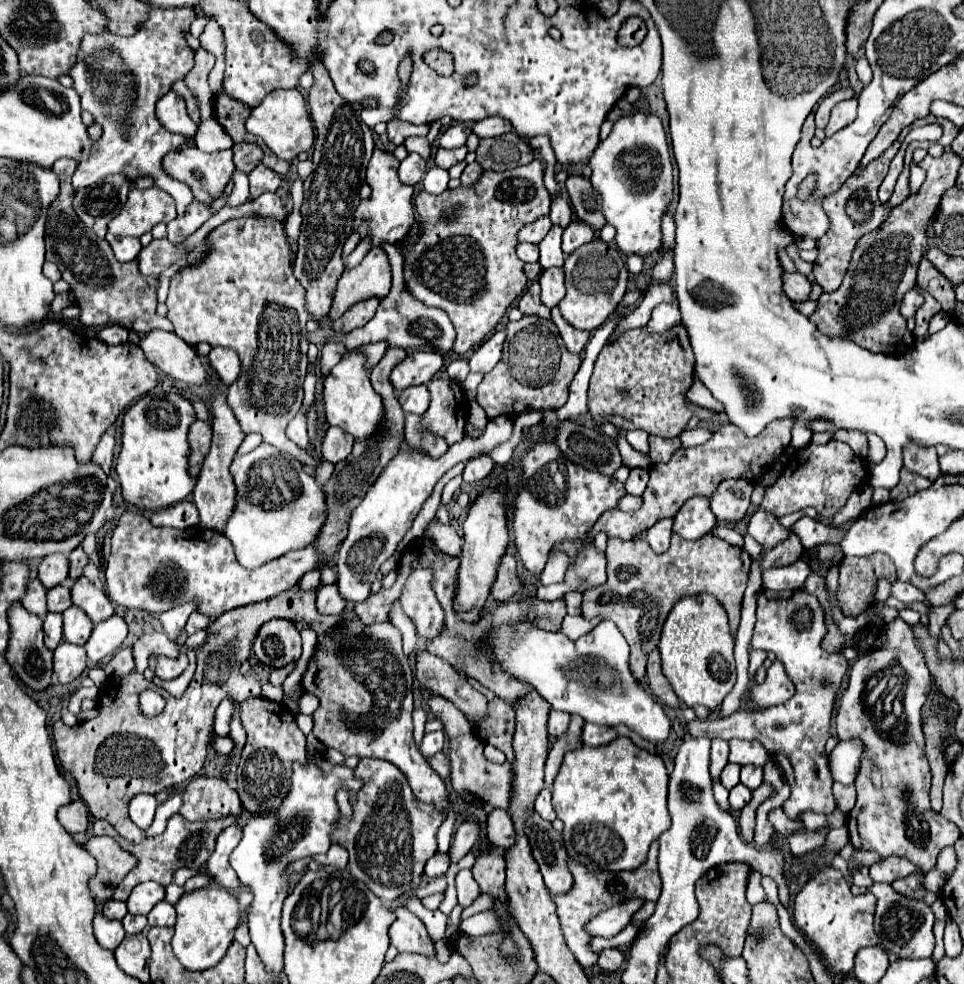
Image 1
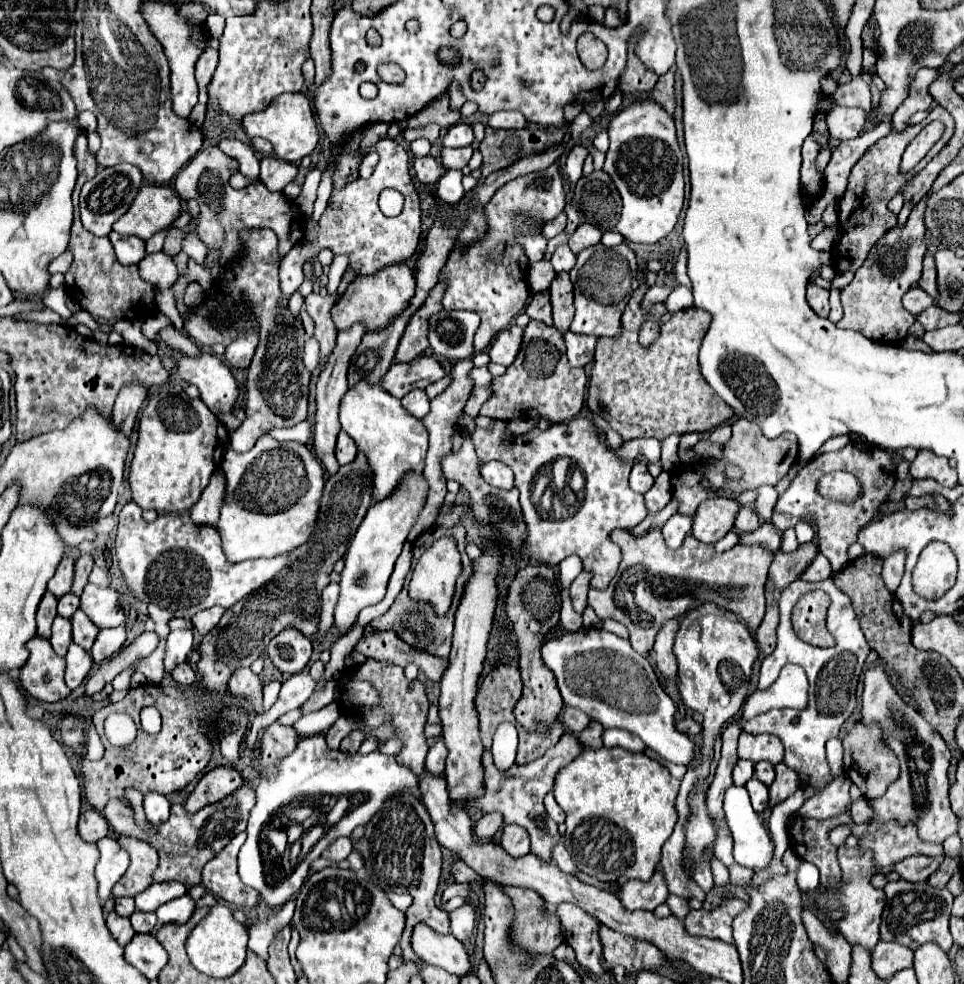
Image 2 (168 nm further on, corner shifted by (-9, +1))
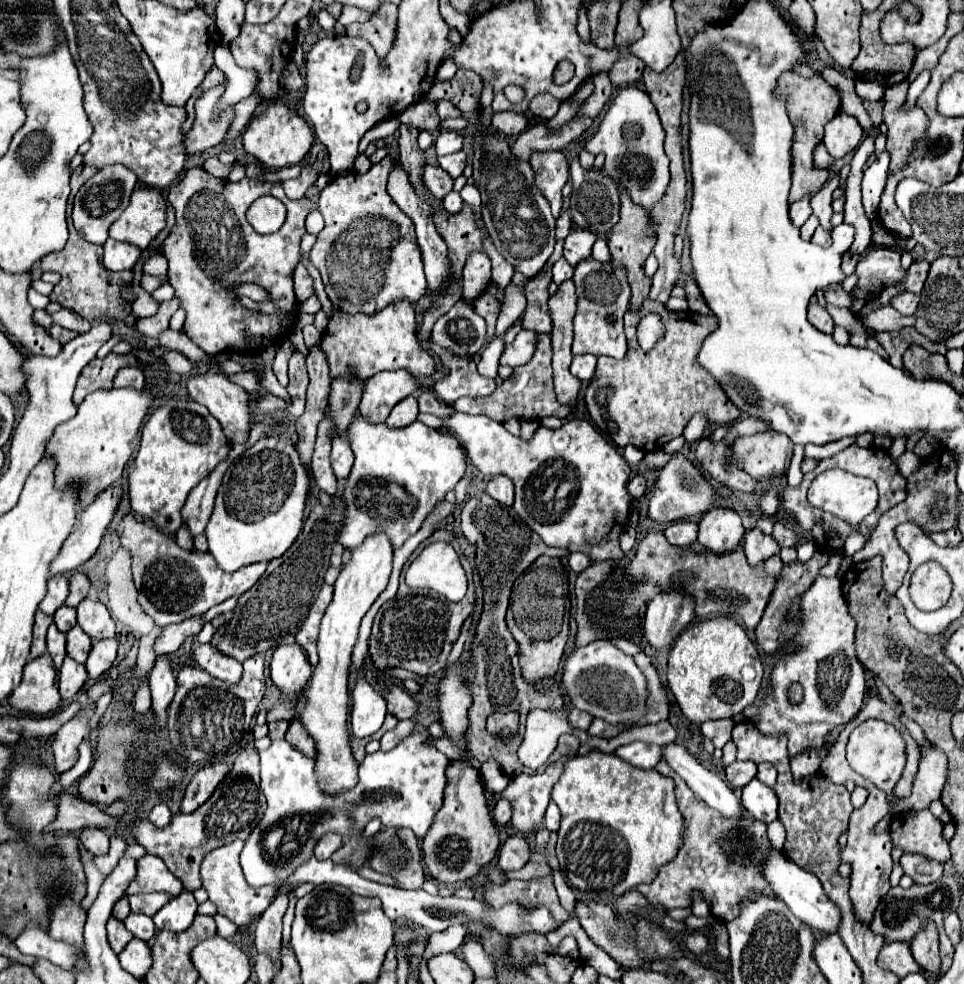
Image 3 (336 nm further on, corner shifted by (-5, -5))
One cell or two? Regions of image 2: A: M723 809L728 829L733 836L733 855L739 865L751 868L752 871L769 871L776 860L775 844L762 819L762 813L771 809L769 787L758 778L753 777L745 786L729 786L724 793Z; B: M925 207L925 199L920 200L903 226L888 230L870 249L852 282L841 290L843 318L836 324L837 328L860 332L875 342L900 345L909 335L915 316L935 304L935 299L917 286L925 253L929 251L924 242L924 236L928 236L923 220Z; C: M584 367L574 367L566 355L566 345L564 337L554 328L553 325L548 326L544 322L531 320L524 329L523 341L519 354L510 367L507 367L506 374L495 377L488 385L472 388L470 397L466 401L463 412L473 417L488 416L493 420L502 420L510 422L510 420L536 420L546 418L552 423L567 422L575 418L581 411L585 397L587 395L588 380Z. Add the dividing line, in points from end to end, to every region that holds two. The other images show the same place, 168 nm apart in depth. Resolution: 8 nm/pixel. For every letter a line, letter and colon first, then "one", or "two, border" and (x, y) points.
A: two, border (745, 786), (751, 807), (760, 815)
B: two, border (916, 286), (910, 287), (901, 299), (903, 306), (914, 316)
C: two, border (494, 381), (492, 393), (479, 408), (479, 414)

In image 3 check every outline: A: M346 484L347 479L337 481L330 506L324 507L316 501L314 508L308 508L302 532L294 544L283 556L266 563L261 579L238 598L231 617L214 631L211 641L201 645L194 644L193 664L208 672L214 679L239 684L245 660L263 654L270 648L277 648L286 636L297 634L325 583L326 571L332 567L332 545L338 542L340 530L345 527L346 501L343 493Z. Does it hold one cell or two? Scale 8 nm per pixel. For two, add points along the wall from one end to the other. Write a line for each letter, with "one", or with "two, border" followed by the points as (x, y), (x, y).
A: two, border (209, 642), (222, 654), (229, 655), (242, 663)

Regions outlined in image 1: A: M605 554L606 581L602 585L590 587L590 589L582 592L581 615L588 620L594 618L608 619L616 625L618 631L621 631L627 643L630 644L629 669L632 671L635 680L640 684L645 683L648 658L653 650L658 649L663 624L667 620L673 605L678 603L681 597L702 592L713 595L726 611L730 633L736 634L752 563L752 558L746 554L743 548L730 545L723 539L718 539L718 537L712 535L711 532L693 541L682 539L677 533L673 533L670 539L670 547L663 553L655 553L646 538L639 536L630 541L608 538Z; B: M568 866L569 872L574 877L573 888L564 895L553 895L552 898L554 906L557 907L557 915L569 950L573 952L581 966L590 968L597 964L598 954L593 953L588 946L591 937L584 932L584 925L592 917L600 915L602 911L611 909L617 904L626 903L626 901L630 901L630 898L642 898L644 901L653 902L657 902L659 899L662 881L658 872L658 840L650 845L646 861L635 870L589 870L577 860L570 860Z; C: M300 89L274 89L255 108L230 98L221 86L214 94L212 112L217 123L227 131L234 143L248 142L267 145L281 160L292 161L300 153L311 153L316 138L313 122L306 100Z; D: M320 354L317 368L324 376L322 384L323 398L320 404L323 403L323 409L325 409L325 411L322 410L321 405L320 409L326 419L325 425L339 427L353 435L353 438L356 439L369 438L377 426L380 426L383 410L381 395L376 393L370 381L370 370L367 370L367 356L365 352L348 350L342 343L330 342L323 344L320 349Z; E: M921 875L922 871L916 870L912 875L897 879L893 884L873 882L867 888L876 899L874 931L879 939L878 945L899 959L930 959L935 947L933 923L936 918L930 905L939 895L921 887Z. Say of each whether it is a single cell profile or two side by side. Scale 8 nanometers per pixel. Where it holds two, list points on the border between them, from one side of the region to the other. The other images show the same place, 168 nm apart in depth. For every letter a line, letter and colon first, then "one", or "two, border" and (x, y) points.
A: one
B: one
C: two, border (252, 108), (245, 120), (245, 127), (264, 142)
D: two, border (348, 350), (335, 364), (323, 375)
E: two, border (892, 884), (892, 888), (898, 893), (908, 898), (923, 900), (929, 906)

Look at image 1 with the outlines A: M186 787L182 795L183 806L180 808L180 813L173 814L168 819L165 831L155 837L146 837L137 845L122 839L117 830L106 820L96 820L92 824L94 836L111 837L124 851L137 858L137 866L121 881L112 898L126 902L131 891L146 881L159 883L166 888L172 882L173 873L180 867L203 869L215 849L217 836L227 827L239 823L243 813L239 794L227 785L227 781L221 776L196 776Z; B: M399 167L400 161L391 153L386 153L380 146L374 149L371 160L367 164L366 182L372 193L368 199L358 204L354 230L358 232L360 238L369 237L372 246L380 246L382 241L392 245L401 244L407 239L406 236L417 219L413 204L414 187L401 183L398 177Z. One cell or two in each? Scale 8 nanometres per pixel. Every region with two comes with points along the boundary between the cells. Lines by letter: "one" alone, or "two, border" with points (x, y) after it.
A: two, border (179, 814), (189, 821), (230, 817), (234, 824)
B: one

